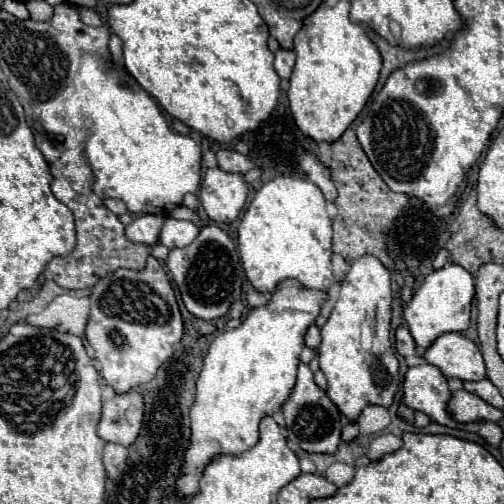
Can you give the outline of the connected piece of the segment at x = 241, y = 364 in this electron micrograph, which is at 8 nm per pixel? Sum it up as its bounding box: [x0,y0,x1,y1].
[178,280,328,494]

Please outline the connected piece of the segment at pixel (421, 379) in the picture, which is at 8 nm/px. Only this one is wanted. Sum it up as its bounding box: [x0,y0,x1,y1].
[402,364,456,428]

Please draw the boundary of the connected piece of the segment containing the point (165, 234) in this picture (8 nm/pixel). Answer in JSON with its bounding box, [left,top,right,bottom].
[160,218,200,248]

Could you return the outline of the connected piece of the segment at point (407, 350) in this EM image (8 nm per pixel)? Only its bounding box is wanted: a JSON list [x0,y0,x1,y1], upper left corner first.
[396,326,416,358]

